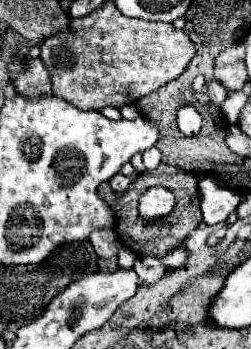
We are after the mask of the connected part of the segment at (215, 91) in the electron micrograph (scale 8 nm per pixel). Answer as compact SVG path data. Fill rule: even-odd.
M211 80L211 82L207 84L207 88L209 88L209 98L211 98L211 102L219 108L221 102L225 100L225 96L227 96L227 88L225 88L219 80Z

